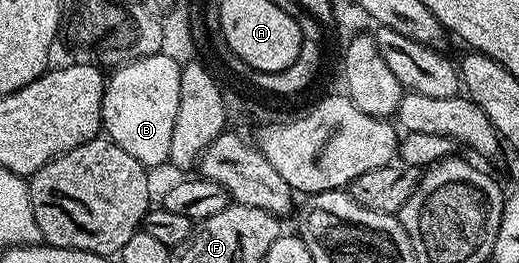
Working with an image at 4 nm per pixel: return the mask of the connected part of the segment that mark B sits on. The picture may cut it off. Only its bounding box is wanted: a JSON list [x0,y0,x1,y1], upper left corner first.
[100,53,181,169]

